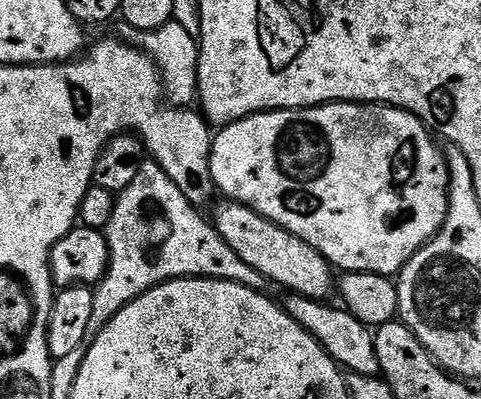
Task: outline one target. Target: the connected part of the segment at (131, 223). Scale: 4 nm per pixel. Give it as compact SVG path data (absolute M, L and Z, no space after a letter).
M147 160L142 163L136 180L132 180L132 184L128 184L128 188L117 195L112 220L108 220L104 231L110 263L108 272L94 290L94 307L92 320L88 323L88 339L93 340L110 321L110 301L114 301L115 307L126 306L152 287L177 278L211 278L244 284L248 288L263 292L271 289L272 283L263 274L256 272L256 268L244 264L244 260L240 260L240 256L236 256L236 252L232 252L232 248L228 248L226 241L218 235L213 221L202 214L205 213L191 204L182 187L175 184L173 178L168 177L166 171L158 167L157 162Z

